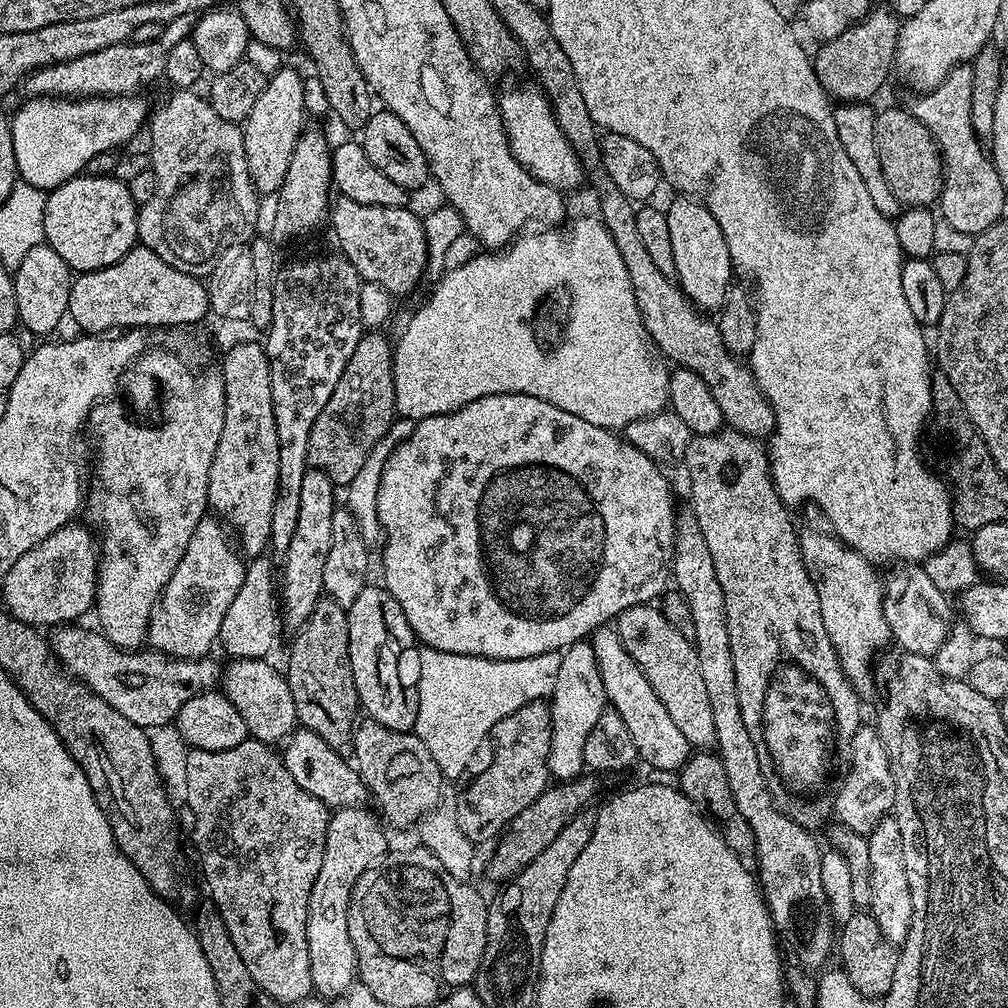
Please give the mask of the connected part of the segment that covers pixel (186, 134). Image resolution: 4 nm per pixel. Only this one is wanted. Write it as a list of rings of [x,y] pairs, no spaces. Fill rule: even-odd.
[[[176,90],[171,94],[173,96],[150,116],[150,167],[156,185],[154,198],[139,209],[136,230],[139,243],[154,250],[162,262],[170,262],[170,266],[174,266],[174,270],[182,270],[182,274],[204,278],[222,250],[253,235],[252,227],[260,216],[262,200],[252,186],[250,170],[246,166],[246,146],[241,125],[226,122],[226,118],[221,118],[203,95],[195,96],[195,91]]]

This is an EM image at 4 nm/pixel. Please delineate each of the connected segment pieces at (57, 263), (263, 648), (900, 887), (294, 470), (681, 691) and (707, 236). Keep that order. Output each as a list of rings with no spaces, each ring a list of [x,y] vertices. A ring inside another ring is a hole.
[[[42,243],[34,246],[34,250],[29,250],[26,258],[22,258],[22,262],[14,270],[14,294],[16,295],[16,315],[21,325],[25,324],[34,335],[40,336],[36,338],[44,338],[47,332],[52,332],[59,326],[68,316],[68,303],[70,302],[70,290],[74,273],[68,267],[66,262],[62,262],[58,250],[51,248],[48,243]]]
[[[267,555],[257,556],[255,558],[249,559],[247,561],[244,577],[242,578],[242,586],[238,586],[238,594],[234,594],[234,602],[230,602],[230,610],[226,610],[226,618],[222,618],[222,626],[220,627],[220,638],[218,641],[219,647],[224,647],[224,652],[228,655],[228,658],[232,660],[259,660],[261,658],[267,657],[268,651],[276,644],[276,631],[282,628],[282,616],[278,611],[278,586],[272,582],[272,564],[268,561],[269,557]]]
[[[886,818],[868,836],[870,846],[870,913],[882,934],[895,946],[902,946],[910,934],[914,906],[910,902],[910,886],[906,882],[906,858],[902,854],[902,830],[894,818]]]
[[[344,255],[312,256],[309,260],[296,260],[279,269],[272,281],[274,290],[274,318],[266,330],[262,343],[264,353],[272,364],[272,397],[274,398],[274,426],[278,430],[278,490],[274,498],[274,510],[270,514],[270,548],[276,554],[290,550],[290,541],[294,538],[294,529],[298,526],[302,478],[310,471],[308,451],[310,450],[310,430],[322,414],[322,406],[330,402],[330,394],[350,362],[350,354],[358,346],[362,335],[362,325],[358,314],[360,297],[360,275],[356,273],[350,261]]]
[[[636,605],[621,612],[616,620],[616,633],[624,643],[624,649],[638,662],[638,666],[644,672],[645,678],[654,686],[654,694],[658,694],[658,700],[670,718],[686,734],[689,745],[696,750],[712,750],[716,747],[716,730],[714,728],[714,713],[710,710],[710,697],[706,694],[706,681],[702,678],[702,666],[698,666],[698,654],[696,645],[691,640],[675,630],[657,607],[651,605]]]
[[[676,198],[666,208],[670,226],[670,242],[674,245],[675,279],[689,300],[705,313],[712,314],[724,307],[724,301],[733,287],[734,269],[730,250],[726,250],[726,238],[714,222],[714,214],[706,206],[691,198]]]

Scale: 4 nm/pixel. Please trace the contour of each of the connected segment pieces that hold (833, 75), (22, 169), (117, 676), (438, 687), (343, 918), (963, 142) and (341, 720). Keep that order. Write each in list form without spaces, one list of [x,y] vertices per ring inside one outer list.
[[[884,6],[873,7],[864,19],[860,20],[846,34],[825,40],[814,52],[814,67],[818,82],[833,101],[846,104],[859,104],[871,101],[884,88],[884,83],[894,72],[896,47],[901,21],[895,12]]]
[[[129,94],[126,96],[90,96],[87,98],[61,98],[59,95],[54,96],[38,96],[35,98],[25,99],[25,104],[17,110],[16,116],[11,117],[10,123],[12,125],[12,141],[14,142],[14,158],[16,159],[16,171],[19,179],[25,184],[30,186],[38,186],[45,190],[51,190],[59,186],[59,184],[65,184],[67,180],[71,180],[74,176],[79,176],[84,172],[86,162],[90,162],[90,158],[95,158],[96,155],[103,152],[117,151],[127,140],[132,140],[140,132],[140,127],[145,127],[146,121],[150,116],[150,107],[146,101],[140,97],[140,94]]]
[[[60,626],[51,633],[51,655],[60,661],[69,676],[79,680],[94,694],[98,694],[106,703],[114,706],[114,710],[122,714],[122,718],[130,718],[130,722],[134,722],[134,726],[139,728],[153,730],[152,728],[160,728],[163,724],[171,725],[182,706],[186,706],[186,702],[203,692],[213,691],[221,683],[221,665],[216,665],[212,658],[178,660],[155,650],[125,650],[114,646],[114,642],[106,639],[99,630],[91,632],[88,628],[76,627],[80,626]]]
[[[421,647],[420,697],[414,731],[422,742],[426,742],[426,750],[430,750],[434,762],[438,762],[440,773],[446,778],[462,775],[467,770],[468,763],[475,758],[480,743],[489,739],[492,727],[498,721],[528,704],[551,697],[558,678],[560,658],[560,652],[547,652],[521,660],[487,660],[485,656],[446,654],[433,648]]]
[[[357,806],[337,809],[331,813],[322,870],[318,872],[308,903],[306,938],[310,950],[312,986],[324,998],[343,997],[357,983],[356,951],[348,929],[348,907],[358,878],[377,867],[389,855],[385,825],[375,811],[367,812],[366,809],[367,807]]]
[[[971,67],[956,68],[934,91],[917,95],[916,105],[911,105],[910,111],[918,118],[918,122],[922,122],[922,126],[926,126],[926,130],[930,130],[944,157],[944,188],[940,191],[938,201],[939,215],[950,222],[950,226],[962,230],[962,234],[970,234],[975,238],[1005,215],[1006,193],[1002,190],[996,165],[976,136],[971,122],[971,81]]]
[[[321,598],[295,636],[286,675],[290,694],[294,694],[297,721],[318,734],[318,738],[326,741],[331,748],[347,749],[358,724],[356,712],[360,708],[358,690],[354,686],[354,670],[350,670],[348,613],[338,602]]]

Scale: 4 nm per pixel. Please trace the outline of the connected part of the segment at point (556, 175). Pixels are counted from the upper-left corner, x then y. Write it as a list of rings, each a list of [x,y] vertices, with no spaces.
[[[539,87],[512,88],[504,93],[501,91],[498,103],[510,150],[535,180],[541,180],[552,188],[572,190],[585,179],[578,154],[568,144],[566,134],[562,134],[549,97]]]

